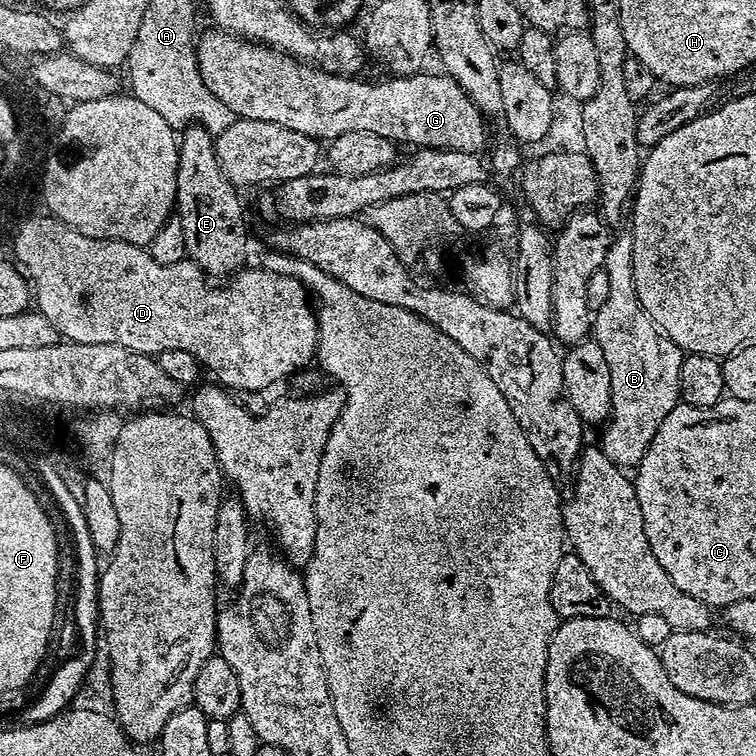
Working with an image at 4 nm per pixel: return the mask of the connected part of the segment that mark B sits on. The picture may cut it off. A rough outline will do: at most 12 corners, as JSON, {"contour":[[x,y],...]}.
{"contour":[[631,235],[611,237],[594,339],[612,414],[598,447],[632,470],[681,403],[686,353],[638,302]]}

